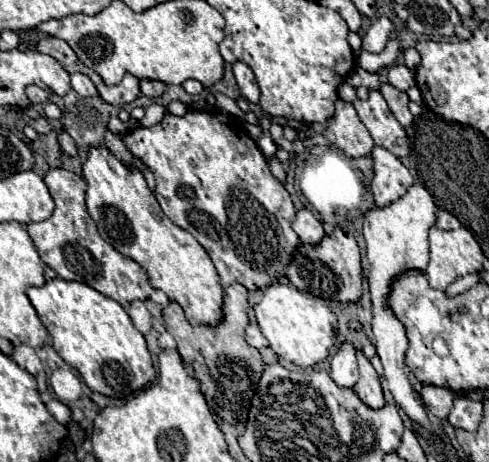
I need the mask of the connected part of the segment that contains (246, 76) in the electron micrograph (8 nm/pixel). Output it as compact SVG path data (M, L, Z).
M236 61L236 63L234 63L234 75L236 75L238 87L240 87L240 95L246 97L246 99L252 101L252 103L258 103L260 89L258 89L258 85L256 85L256 79L254 79L252 69L250 69L246 63Z

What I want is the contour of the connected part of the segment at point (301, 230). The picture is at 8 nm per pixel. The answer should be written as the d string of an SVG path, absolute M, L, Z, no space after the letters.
M302 209L302 211L296 213L296 219L294 219L292 227L294 227L296 235L302 239L302 243L308 243L308 245L320 243L320 239L326 235L322 223L308 209Z

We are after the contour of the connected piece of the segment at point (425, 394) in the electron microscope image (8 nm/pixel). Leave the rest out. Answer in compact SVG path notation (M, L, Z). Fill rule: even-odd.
M424 385L422 387L422 401L426 405L426 409L436 415L438 419L446 419L450 409L452 409L452 401L454 401L454 393L444 389L444 387L434 387L434 385Z

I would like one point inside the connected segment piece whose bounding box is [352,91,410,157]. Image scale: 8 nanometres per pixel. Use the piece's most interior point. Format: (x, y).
(374, 113)

